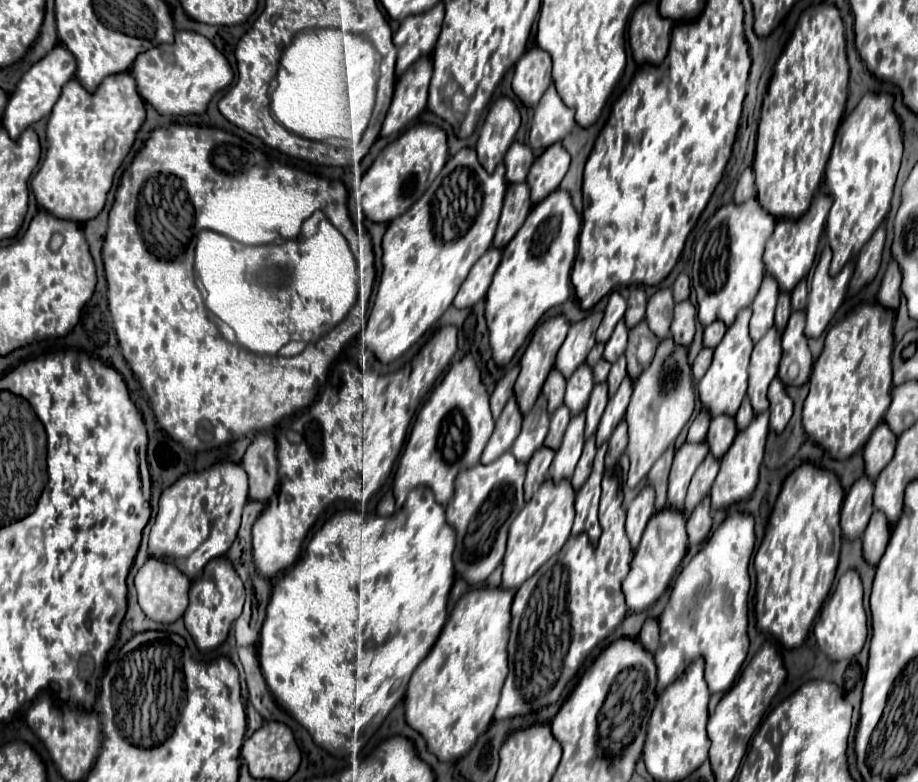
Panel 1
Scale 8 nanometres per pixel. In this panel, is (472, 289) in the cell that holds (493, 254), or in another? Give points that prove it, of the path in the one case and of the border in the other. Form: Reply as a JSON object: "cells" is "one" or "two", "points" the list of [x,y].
{"cells":"one","points":[[491,266],[471,285]]}

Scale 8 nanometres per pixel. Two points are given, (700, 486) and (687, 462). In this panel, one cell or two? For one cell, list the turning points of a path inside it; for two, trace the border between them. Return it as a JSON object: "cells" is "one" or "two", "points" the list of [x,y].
{"cells":"two","points":[[683,512],[687,490],[694,473],[696,473],[698,467],[701,466],[709,454]]}

